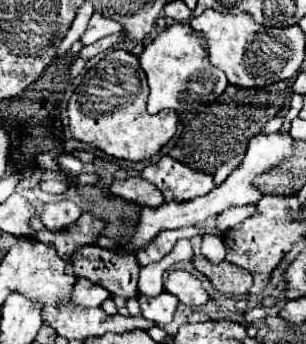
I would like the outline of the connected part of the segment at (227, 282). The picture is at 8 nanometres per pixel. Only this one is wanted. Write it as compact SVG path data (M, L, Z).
M196 254L194 260L192 260L192 266L200 274L204 274L212 282L212 286L222 294L244 296L250 290L250 284L252 284L250 272L240 268L240 266L230 264L226 260L222 264L218 264L218 266L212 266L202 254Z

